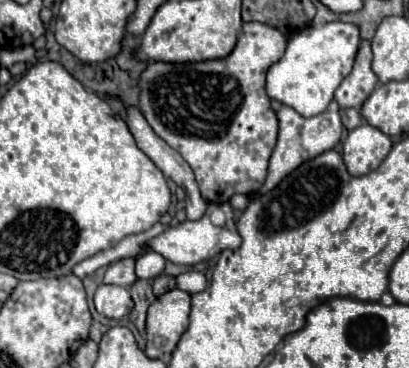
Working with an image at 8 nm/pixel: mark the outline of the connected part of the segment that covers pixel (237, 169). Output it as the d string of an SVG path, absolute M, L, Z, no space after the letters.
M245 22L238 44L230 56L222 60L206 60L194 64L152 62L140 78L140 110L152 130L190 164L198 180L200 192L208 202L228 202L236 192L258 192L268 174L268 160L276 146L278 118L266 94L266 72L286 50L286 36L276 28L258 22Z

